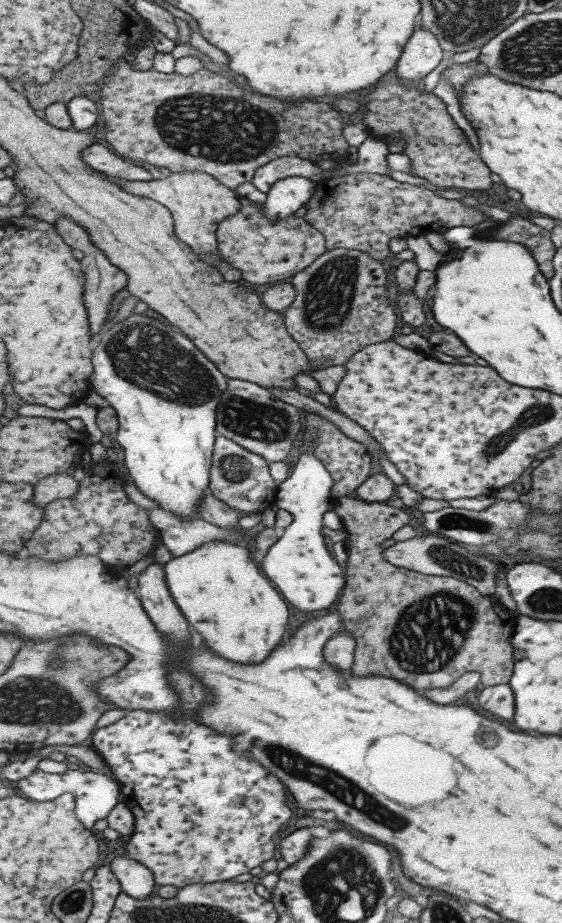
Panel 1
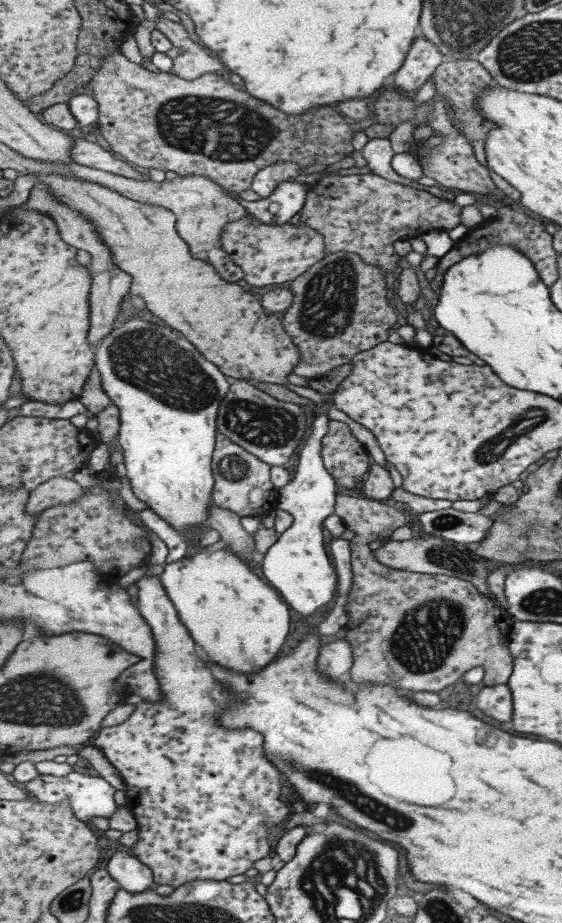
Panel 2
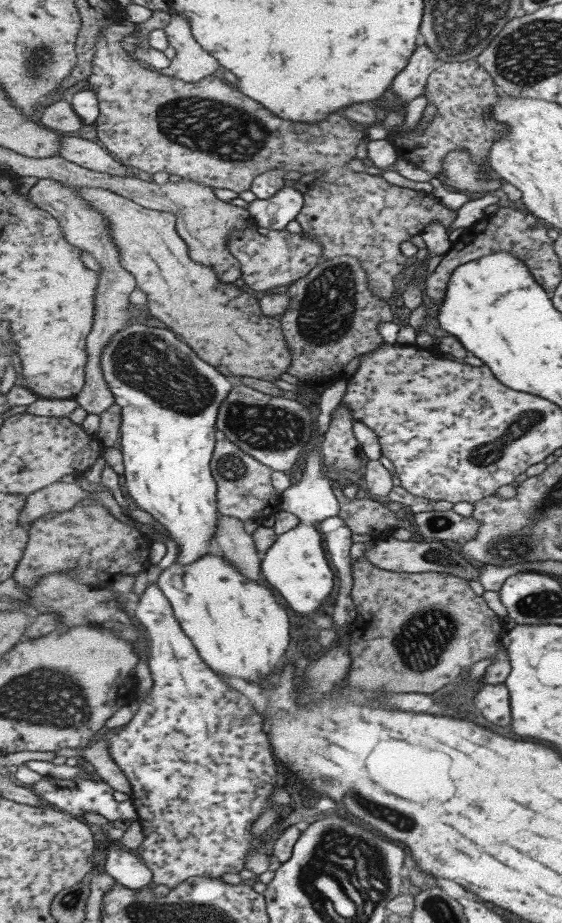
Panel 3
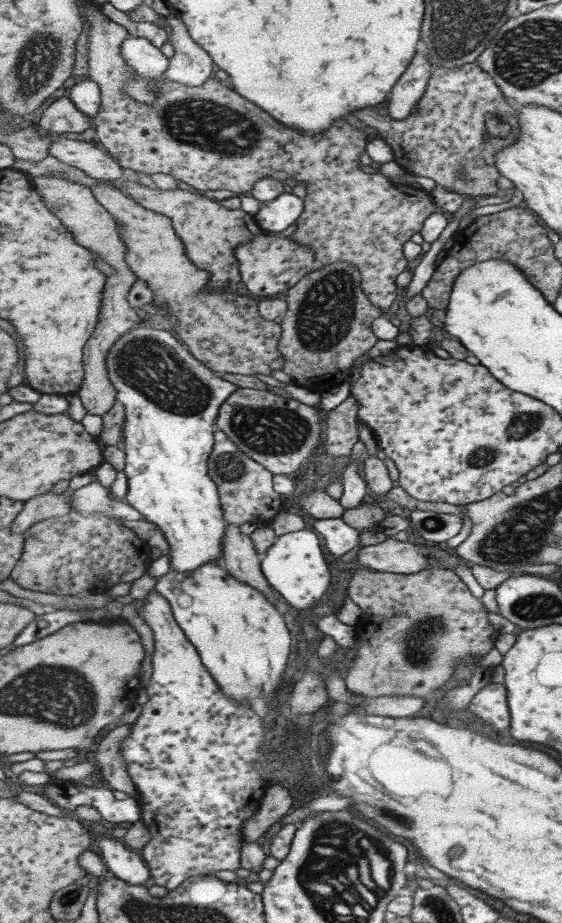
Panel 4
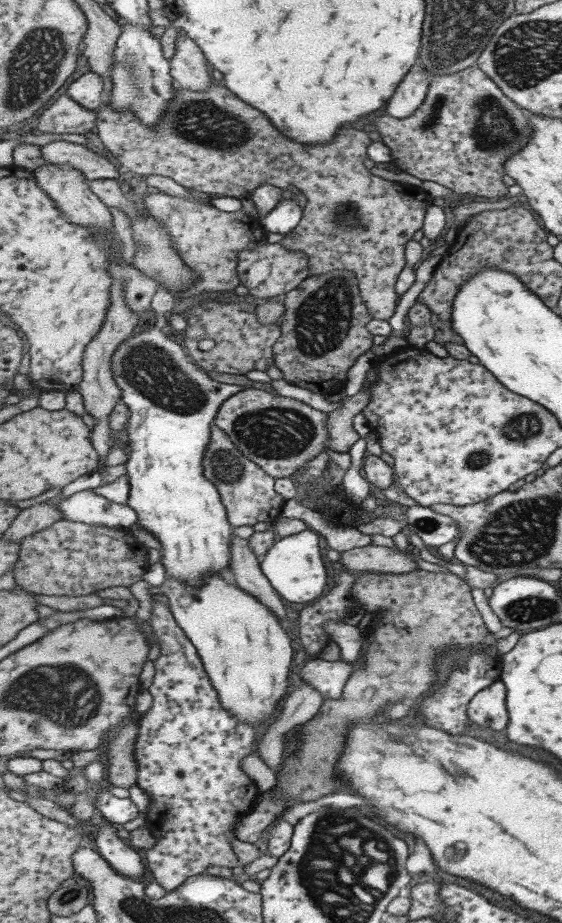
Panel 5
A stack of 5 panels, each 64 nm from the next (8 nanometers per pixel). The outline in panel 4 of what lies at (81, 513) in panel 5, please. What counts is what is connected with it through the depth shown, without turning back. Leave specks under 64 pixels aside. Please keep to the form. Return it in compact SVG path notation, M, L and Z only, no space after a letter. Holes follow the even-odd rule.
M89 472L93 478L87 486L77 488L75 494L75 506L73 510L83 510L85 514L93 514L93 512L103 512L115 520L125 518L125 520L147 520L147 516L143 512L139 512L135 506L131 506L125 500L113 500L109 494L109 488L101 486L99 480L95 478L95 472Z

